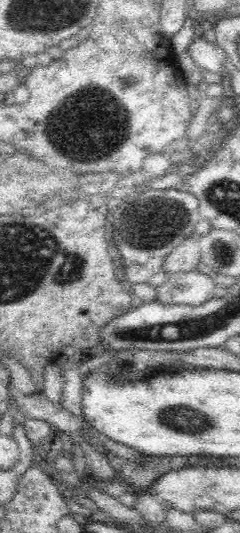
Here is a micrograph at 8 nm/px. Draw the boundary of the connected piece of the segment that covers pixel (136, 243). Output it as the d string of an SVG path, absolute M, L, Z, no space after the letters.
M146 185L124 198L131 206L131 216L121 226L111 226L111 243L121 251L125 265L125 283L147 283L151 277L163 271L165 257L178 245L194 237L195 225L200 219L199 200L184 188L152 189Z

